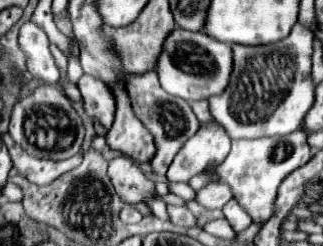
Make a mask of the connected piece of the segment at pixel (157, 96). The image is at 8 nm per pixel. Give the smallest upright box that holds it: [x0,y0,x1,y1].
[127,72,199,174]

